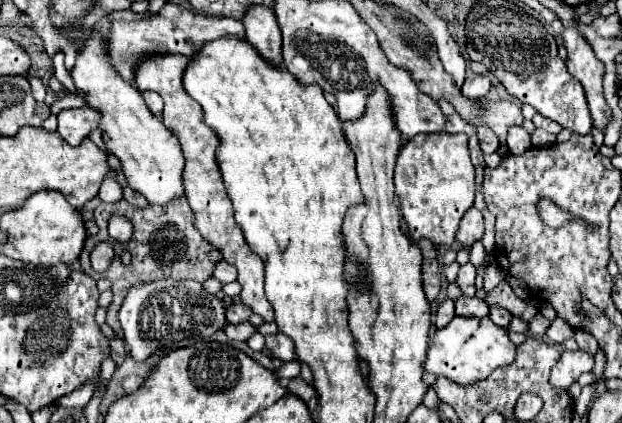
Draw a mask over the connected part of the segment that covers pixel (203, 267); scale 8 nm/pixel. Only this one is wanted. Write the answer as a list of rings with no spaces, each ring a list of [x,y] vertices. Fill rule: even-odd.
[[[179,197],[175,199],[175,203],[169,203],[167,207],[145,207],[145,209],[137,209],[137,207],[131,207],[131,203],[127,203],[125,199],[119,201],[119,203],[99,203],[97,209],[95,209],[95,221],[99,225],[99,233],[95,237],[89,237],[87,243],[85,243],[85,249],[83,249],[83,255],[79,259],[81,263],[81,269],[89,275],[89,253],[91,249],[95,247],[95,243],[103,241],[103,233],[107,233],[107,221],[109,221],[109,215],[125,215],[127,219],[131,219],[133,223],[133,237],[129,243],[121,245],[121,243],[115,243],[113,241],[113,247],[115,247],[115,257],[113,257],[113,263],[111,267],[103,273],[105,279],[113,281],[113,301],[111,305],[107,307],[107,325],[115,331],[117,337],[123,337],[123,331],[121,331],[121,325],[119,325],[119,307],[125,299],[125,295],[129,293],[129,287],[133,287],[135,283],[145,283],[145,281],[157,281],[157,279],[167,279],[167,277],[173,277],[173,279],[193,279],[193,281],[199,281],[203,283],[205,279],[211,277],[211,271],[215,267],[217,261],[221,261],[221,255],[219,251],[207,243],[197,227],[195,227],[195,215],[187,203],[185,197]],[[167,239],[173,239],[175,243],[169,245],[167,249]],[[129,251],[133,255],[133,261],[129,265],[123,265],[121,263],[121,255]]]

